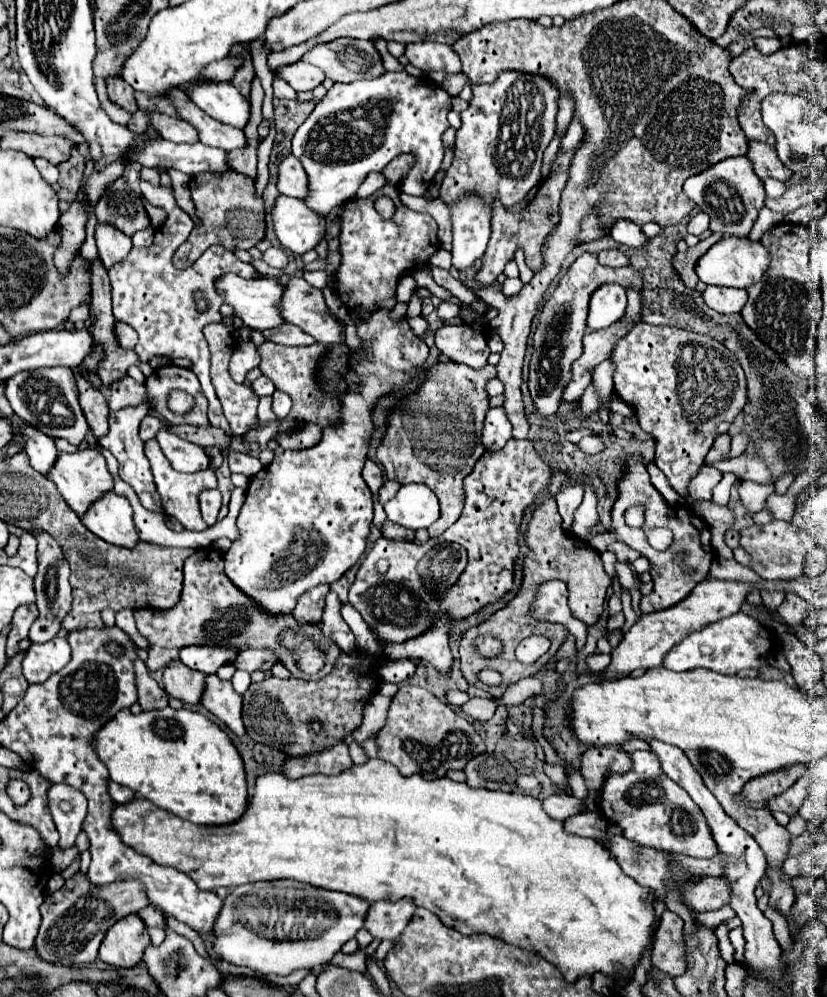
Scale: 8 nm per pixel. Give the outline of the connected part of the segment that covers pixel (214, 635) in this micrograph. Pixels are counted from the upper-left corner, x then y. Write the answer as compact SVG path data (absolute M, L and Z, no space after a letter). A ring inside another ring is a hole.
M200 549L192 557L186 559L183 568L183 589L182 599L176 607L164 613L150 613L148 609L136 609L136 627L140 635L144 635L150 641L150 651L148 651L148 669L164 669L172 661L178 659L178 653L182 647L188 645L214 645L214 647L234 647L238 651L246 649L264 649L272 651L280 663L286 667L291 675L306 681L319 680L330 674L336 660L340 655L340 648L331 640L323 636L322 623L301 624L292 615L270 615L254 599L250 599L244 591L238 591L234 583L226 577L224 573L224 559L222 551L218 549ZM284 628L298 629L305 635L312 637L321 649L326 651L326 663L322 670L316 674L306 674L296 666L296 659L280 647L280 633Z

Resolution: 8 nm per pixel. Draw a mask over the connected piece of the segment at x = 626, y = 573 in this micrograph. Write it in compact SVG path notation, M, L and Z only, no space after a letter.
M616 563L616 571L618 571L618 577L620 577L620 583L622 587L630 589L630 587L636 587L640 581L638 581L638 575L632 575L632 569L628 565L622 565L622 563Z

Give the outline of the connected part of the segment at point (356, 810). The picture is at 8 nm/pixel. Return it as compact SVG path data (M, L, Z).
M370 759L364 765L354 765L354 767L342 771L338 775L332 775L332 777L328 777L328 775L308 775L308 777L300 777L300 779L290 781L280 773L260 775L256 779L256 793L254 793L252 801L248 803L244 815L238 821L230 823L230 825L212 825L212 827L194 825L190 821L184 821L180 817L156 807L148 799L138 799L138 797L134 797L130 803L124 803L124 805L114 803L110 819L112 819L112 829L120 835L120 839L126 845L130 845L132 849L136 849L142 855L148 855L156 863L170 865L170 867L176 867L176 869L184 871L186 875L190 875L194 879L194 883L200 889L214 891L218 887L238 887L238 885L256 883L256 881L296 879L296 881L302 881L302 883L310 883L312 887L358 895L362 899L368 899L370 903L380 901L380 899L412 897L418 907L426 907L432 913L440 911L442 915L450 915L452 919L458 919L458 931L460 933L482 931L482 933L496 935L496 937L504 939L506 943L538 951L544 959L548 959L550 963L554 963L562 971L566 981L576 981L580 975L592 977L596 971L618 977L618 971L616 971L614 963L618 961L620 965L624 965L628 969L636 967L638 961L640 961L642 951L650 945L650 937L652 937L654 909L652 909L650 891L646 887L638 885L628 875L624 875L620 871L616 859L598 841L568 835L562 827L562 821L554 821L542 809L540 799L534 799L526 793L516 793L516 791L502 793L502 791L488 791L488 789L472 789L466 783L456 783L448 777L442 777L442 779L436 779L436 781L426 781L420 775L402 777L392 763L386 763L382 759Z

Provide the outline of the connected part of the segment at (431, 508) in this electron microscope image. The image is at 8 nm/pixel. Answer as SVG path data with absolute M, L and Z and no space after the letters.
M410 483L402 485L394 499L384 505L384 511L392 523L408 529L428 529L438 517L438 497L426 485Z

